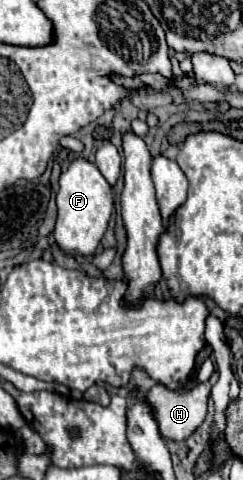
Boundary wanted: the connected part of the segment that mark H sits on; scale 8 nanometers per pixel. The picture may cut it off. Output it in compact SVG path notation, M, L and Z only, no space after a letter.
M206 381L180 393L168 391L164 385L154 385L146 393L146 401L150 401L158 429L166 441L184 441L200 427L206 417L212 385L212 381Z

